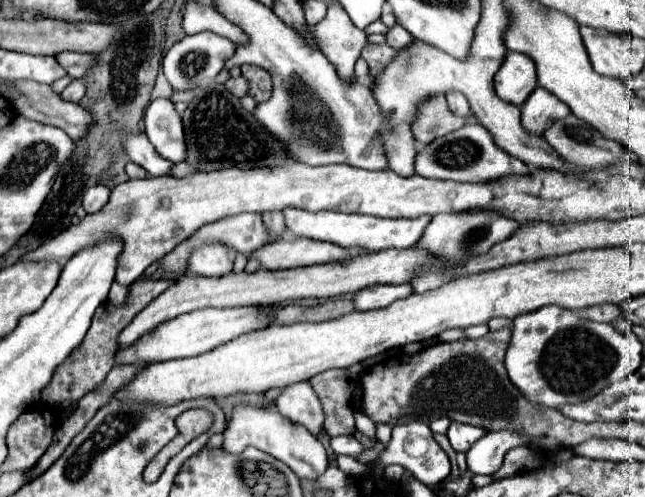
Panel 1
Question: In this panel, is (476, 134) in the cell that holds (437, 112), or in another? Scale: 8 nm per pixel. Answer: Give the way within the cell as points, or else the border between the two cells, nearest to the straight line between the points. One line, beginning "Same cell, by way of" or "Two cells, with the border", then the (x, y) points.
Two cells, with the border (422, 145), (430, 144), (433, 140), (446, 136), (449, 132), (459, 130), (465, 124), (470, 124), (474, 121)

